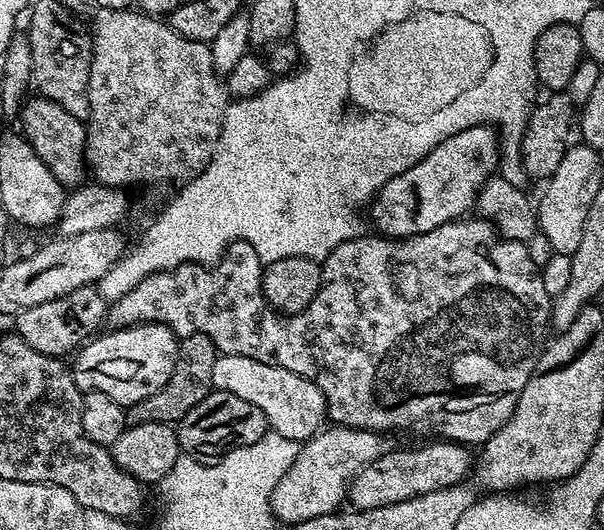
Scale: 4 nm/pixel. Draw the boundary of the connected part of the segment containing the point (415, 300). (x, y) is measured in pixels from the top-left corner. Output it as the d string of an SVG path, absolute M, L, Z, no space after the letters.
M478 216L471 217L447 222L427 234L413 235L406 240L360 236L341 243L333 248L331 255L322 263L320 288L312 302L299 314L280 313L268 305L263 292L265 264L248 242L233 242L226 247L221 260L214 264L187 264L187 304L183 304L185 298L177 294L153 294L155 290L151 286L151 314L147 314L147 322L167 326L176 336L204 334L209 336L209 340L213 340L215 349L220 354L249 356L253 360L261 360L270 366L280 366L289 372L297 372L302 378L308 378L317 384L317 388L321 388L327 398L327 418L333 420L335 426L391 432L387 430L399 430L402 426L419 426L422 422L428 422L433 429L443 433L440 435L444 439L460 444L482 444L508 422L515 410L516 398L528 387L528 382L536 373L535 333L546 324L553 298L545 292L540 267L535 266L533 260L529 260L529 252L522 241L505 238L491 222Z

